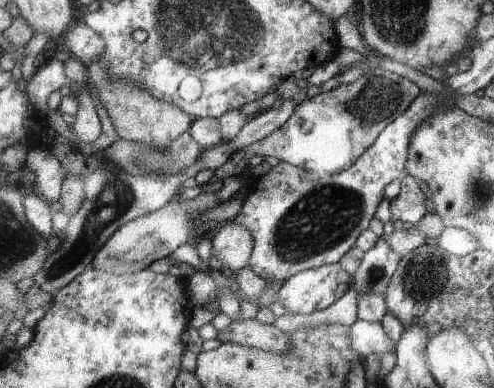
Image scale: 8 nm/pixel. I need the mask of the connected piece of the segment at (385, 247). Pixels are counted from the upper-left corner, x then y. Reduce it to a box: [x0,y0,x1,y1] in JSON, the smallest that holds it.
[353,236,402,296]

